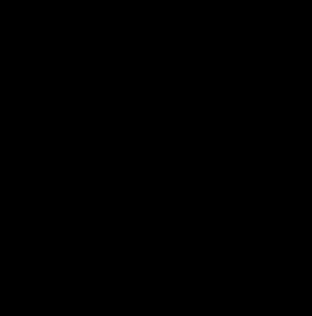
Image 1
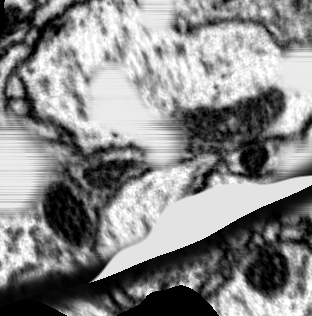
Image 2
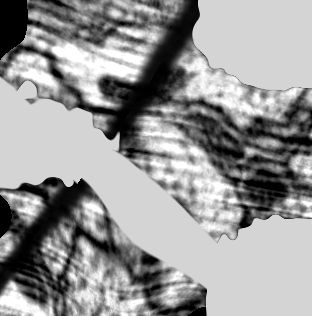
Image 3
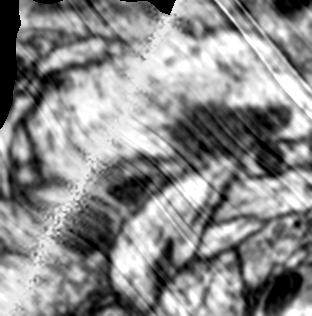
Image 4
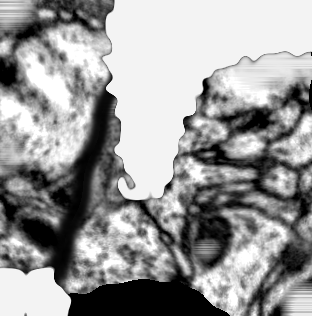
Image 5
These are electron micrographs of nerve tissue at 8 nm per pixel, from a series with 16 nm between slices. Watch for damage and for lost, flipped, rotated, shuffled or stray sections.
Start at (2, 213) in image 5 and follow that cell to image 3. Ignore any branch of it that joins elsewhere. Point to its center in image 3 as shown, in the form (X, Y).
(310, 167)

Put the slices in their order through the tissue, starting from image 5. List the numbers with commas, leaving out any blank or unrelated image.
5, 3, 2, 4

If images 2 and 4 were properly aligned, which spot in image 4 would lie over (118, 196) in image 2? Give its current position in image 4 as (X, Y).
(144, 211)

